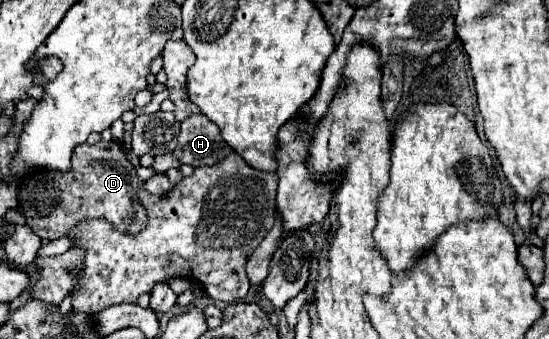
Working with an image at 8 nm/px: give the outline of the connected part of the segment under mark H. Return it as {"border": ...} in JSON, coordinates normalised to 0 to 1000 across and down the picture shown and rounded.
{"border":[[[352,336],[330,360],[326,425],[315,442],[330,484],[388,490],[421,448],[424,437],[410,425],[399,378],[373,336]]]}

